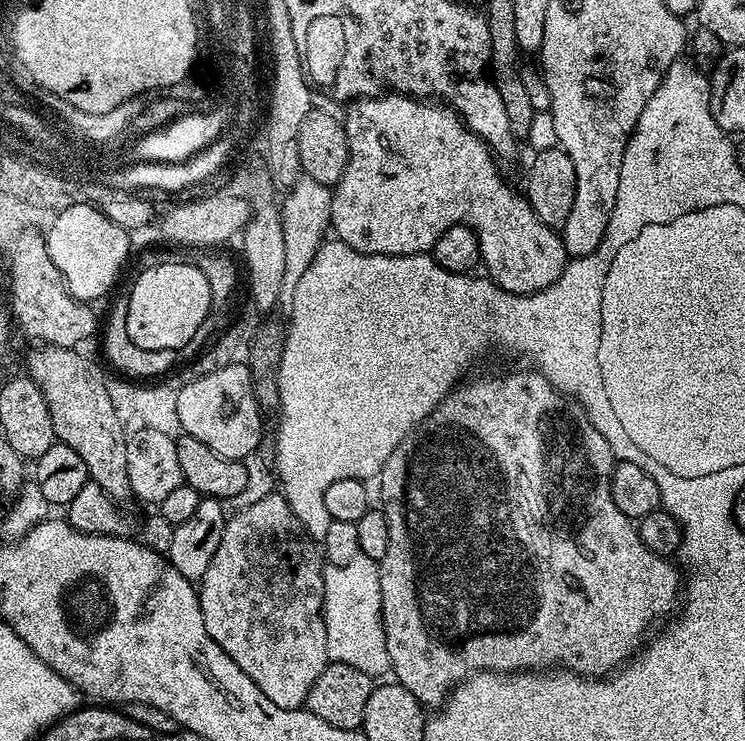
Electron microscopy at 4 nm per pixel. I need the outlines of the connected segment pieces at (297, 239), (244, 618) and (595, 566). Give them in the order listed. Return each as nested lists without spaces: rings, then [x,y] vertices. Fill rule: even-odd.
[[[302,176],[294,187],[287,189],[283,202],[280,202],[280,221],[285,239],[285,273],[277,300],[277,311],[290,318],[294,310],[294,293],[298,281],[306,274],[307,267],[314,260],[327,235],[332,217],[332,191],[329,185]],[[326,232],[326,233],[325,233]]]
[[[273,494],[266,498],[258,498],[258,502],[246,504],[235,509],[237,512],[227,517],[222,530],[222,542],[218,542],[218,550],[214,550],[214,558],[210,558],[210,566],[206,566],[206,574],[198,582],[198,595],[200,597],[200,609],[202,610],[202,622],[206,622],[206,631],[238,666],[242,666],[243,672],[250,674],[250,682],[274,702],[274,706],[283,708],[304,708],[308,702],[310,686],[318,682],[318,674],[329,664],[328,651],[326,650],[326,622],[324,621],[324,570],[325,561],[319,547],[306,535],[304,527],[294,518],[294,510],[286,502],[283,494]]]
[[[528,368],[500,372],[497,376],[476,376],[457,384],[448,397],[408,433],[394,454],[386,458],[378,477],[380,500],[384,503],[382,511],[386,526],[390,526],[390,546],[378,562],[382,594],[380,613],[388,662],[391,675],[396,675],[393,676],[395,683],[410,690],[421,706],[443,705],[452,689],[473,672],[522,672],[563,666],[581,676],[603,678],[636,655],[642,644],[640,635],[672,607],[677,607],[676,595],[682,592],[682,576],[677,565],[672,565],[671,559],[646,550],[636,524],[614,506],[610,494],[614,463],[610,442],[598,434],[575,400],[559,392],[540,371]]]

